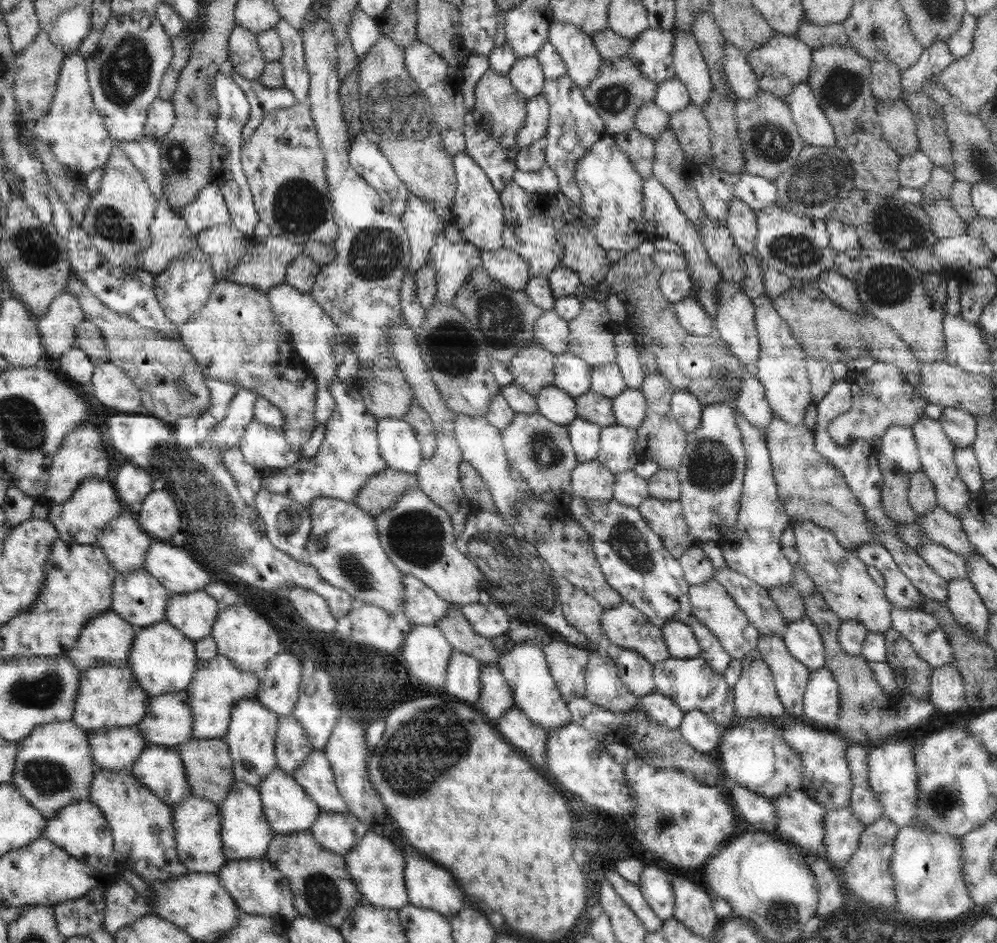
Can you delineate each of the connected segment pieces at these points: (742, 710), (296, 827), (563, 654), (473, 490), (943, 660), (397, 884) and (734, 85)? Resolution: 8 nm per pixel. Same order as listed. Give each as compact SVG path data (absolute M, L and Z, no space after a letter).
M756 648L741 658L742 670L732 688L735 720L742 718L778 718L784 714L772 671Z
M274 769L257 786L261 796L262 810L268 827L277 835L290 835L309 831L312 824L318 819L320 809L312 801L312 797L304 792L304 789L292 777L292 774L284 772L282 769Z
M553 641L543 648L550 674L567 703L572 698L585 696L589 652L589 648L580 648L566 641Z
M463 461L459 466L461 485L465 497L474 510L496 513L492 495L486 488L484 479L468 462Z
M891 605L891 628L912 643L918 656L933 669L953 663L954 655L948 635L935 616L921 609Z
M368 832L344 857L348 878L369 903L376 907L392 908L397 911L409 904L404 879L405 858L400 848L394 846L389 839Z
M726 41L723 56L725 79L731 91L739 98L749 100L755 98L760 88L750 65L747 63L745 52Z

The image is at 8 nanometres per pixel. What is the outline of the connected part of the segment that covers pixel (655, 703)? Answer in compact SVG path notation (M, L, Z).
M658 692L639 697L639 704L644 714L671 729L678 729L684 718L685 712L667 696Z

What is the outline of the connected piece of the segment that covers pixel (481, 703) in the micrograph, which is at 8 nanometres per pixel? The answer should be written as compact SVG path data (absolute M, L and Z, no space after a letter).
M496 664L481 666L481 693L474 707L490 721L498 720L510 707L514 707L512 689Z

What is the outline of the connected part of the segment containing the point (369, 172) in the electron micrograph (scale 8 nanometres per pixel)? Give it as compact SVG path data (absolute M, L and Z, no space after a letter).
M364 133L352 138L349 150L352 168L379 192L380 198L400 218L411 197L406 185L398 178L396 171L384 153Z

